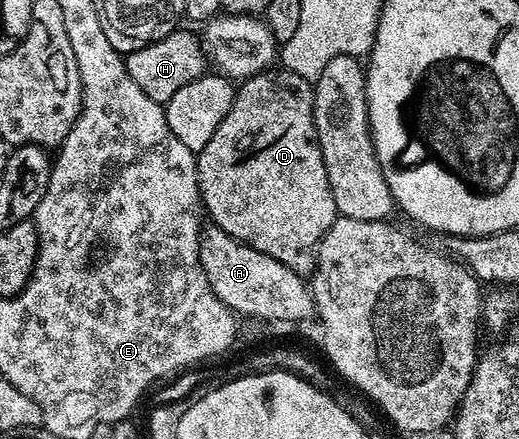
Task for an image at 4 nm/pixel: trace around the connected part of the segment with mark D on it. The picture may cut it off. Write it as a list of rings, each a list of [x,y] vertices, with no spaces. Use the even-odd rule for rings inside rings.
[[[276,68],[271,71],[255,73],[253,77],[247,78],[241,84],[244,86],[239,86],[236,89],[236,98],[232,101],[226,119],[222,119],[222,123],[218,123],[218,131],[214,131],[210,143],[206,143],[206,147],[202,147],[202,151],[196,154],[196,174],[200,184],[200,200],[207,216],[208,213],[212,216],[210,217],[211,224],[216,225],[226,235],[230,235],[234,240],[254,248],[255,251],[270,255],[270,258],[285,264],[286,267],[290,267],[291,271],[308,275],[316,268],[316,249],[324,237],[324,232],[336,222],[338,214],[334,203],[334,195],[330,191],[330,179],[326,179],[326,163],[322,159],[320,145],[316,142],[316,128],[312,120],[309,119],[309,106],[305,102],[304,105],[300,102],[300,97],[311,98],[314,88],[313,82],[302,79],[302,75],[294,75],[286,68]]]

